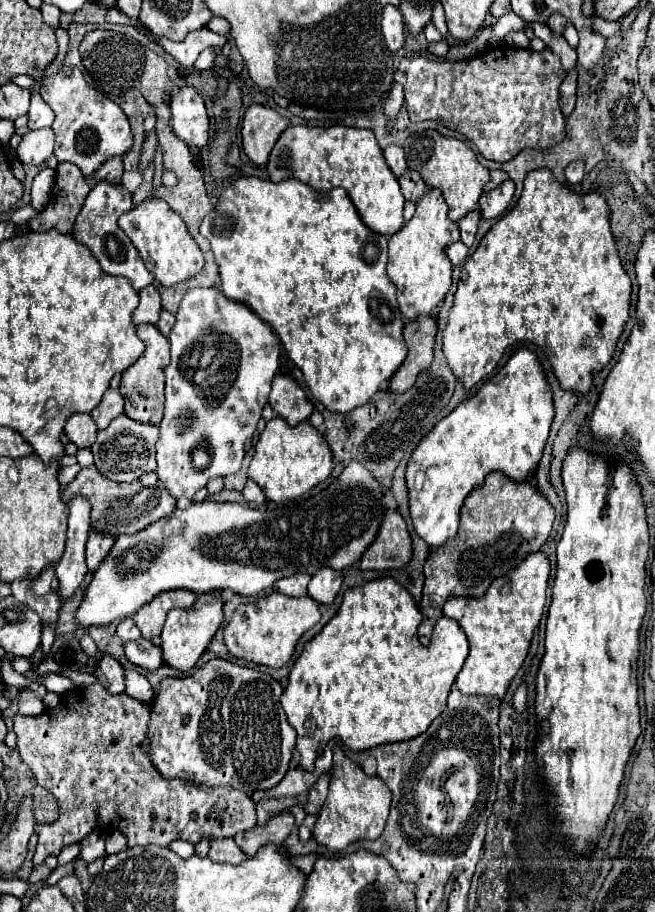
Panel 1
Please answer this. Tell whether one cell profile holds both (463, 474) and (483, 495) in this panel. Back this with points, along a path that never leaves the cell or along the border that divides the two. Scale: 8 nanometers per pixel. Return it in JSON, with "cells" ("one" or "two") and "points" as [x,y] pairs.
{"cells":"two","points":[[459,527],[460,512],[464,500],[475,487],[481,486],[484,483],[488,474],[501,472],[510,480],[521,482]]}

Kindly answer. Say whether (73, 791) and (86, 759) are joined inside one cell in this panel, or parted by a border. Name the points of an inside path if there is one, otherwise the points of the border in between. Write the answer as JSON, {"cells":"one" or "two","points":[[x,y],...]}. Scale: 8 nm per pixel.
{"cells":"one","points":[[74,772]]}

